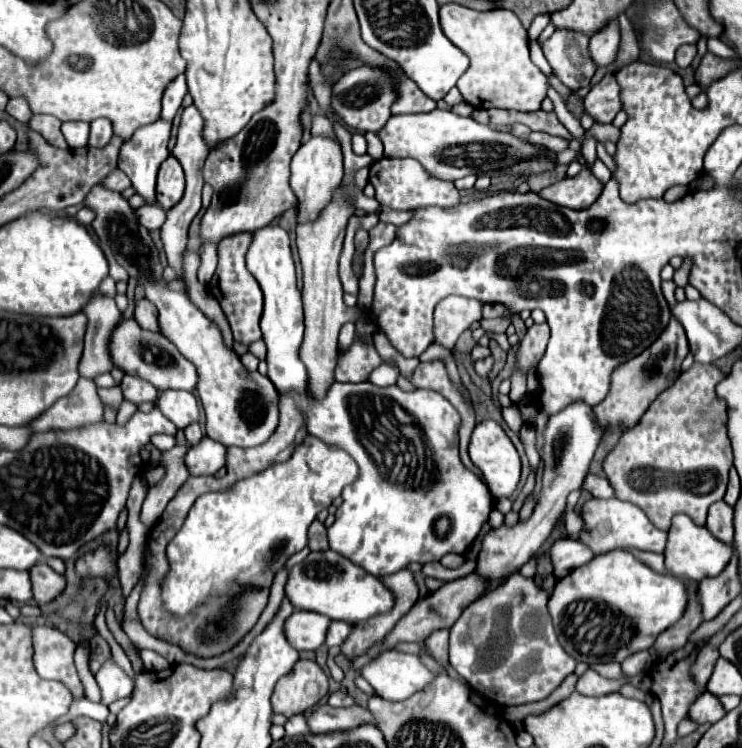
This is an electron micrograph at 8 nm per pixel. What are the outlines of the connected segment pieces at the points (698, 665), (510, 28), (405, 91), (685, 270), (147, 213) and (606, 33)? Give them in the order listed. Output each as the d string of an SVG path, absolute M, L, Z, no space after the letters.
M705 644L701 648L701 652L697 656L697 662L693 666L693 678L695 678L697 684L707 684L707 680L711 676L711 670L713 670L713 666L717 662L717 658L719 658L719 650L717 648L713 648L709 644Z
M443 4L439 8L441 30L467 54L469 68L459 78L457 88L465 102L475 108L505 108L535 112L547 96L547 76L531 62L527 48L527 30L509 10L479 12L461 4Z
M401 78L401 86L397 86L397 102L393 102L391 106L391 114L431 112L435 108L435 100L425 96L411 78Z
M685 258L679 269L677 269L673 276L673 281L677 287L684 288L688 284L688 277L691 269L691 260Z
M159 204L141 206L137 208L137 222L141 222L141 226L145 226L147 230L159 230L165 222L165 210Z
M613 20L605 30L599 30L597 34L591 36L589 42L589 52L591 58L597 66L609 66L619 50L619 22Z

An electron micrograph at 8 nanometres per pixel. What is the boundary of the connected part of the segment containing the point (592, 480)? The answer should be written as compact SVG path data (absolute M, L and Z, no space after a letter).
M587 474L585 480L583 480L583 488L589 490L595 498L613 498L613 488L609 484L607 478L599 478L599 476L593 476L593 474Z

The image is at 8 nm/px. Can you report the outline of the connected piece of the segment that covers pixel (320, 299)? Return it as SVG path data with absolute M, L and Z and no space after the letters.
M339 186L333 194L331 204L323 210L321 218L313 224L303 224L297 228L297 248L303 266L303 310L305 310L305 336L299 350L299 358L309 374L309 394L321 398L327 394L329 386L335 382L333 366L337 364L337 336L345 322L357 322L361 308L349 308L343 302L343 288L339 282L337 266L339 254L345 238L345 226L353 208L343 200L343 188Z

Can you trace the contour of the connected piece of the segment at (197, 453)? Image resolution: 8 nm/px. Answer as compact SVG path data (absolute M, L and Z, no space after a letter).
M207 436L191 446L185 454L185 466L189 466L191 476L213 476L221 466L225 466L227 448Z

